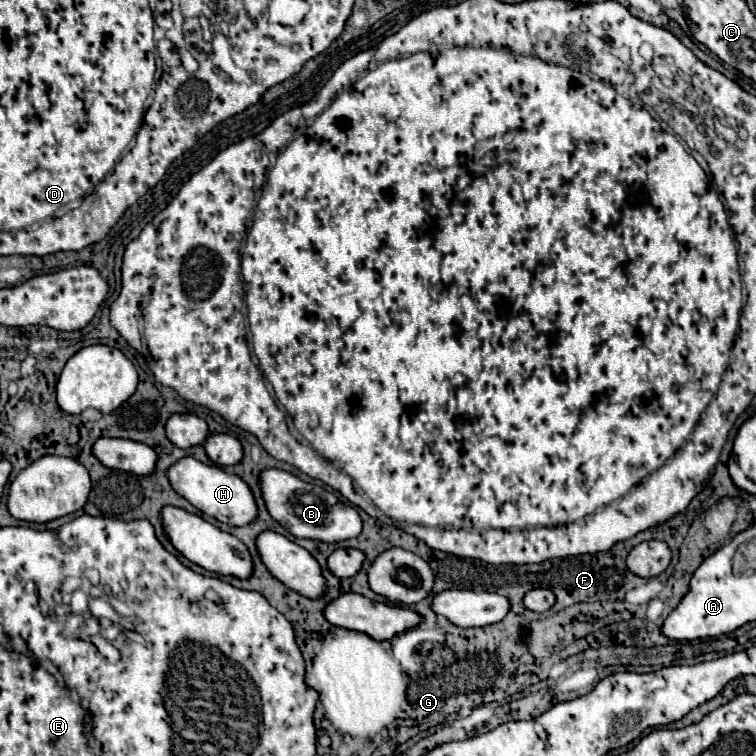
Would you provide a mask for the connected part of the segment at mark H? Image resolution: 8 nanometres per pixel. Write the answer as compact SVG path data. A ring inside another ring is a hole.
M186 456L168 470L168 478L172 488L180 496L184 496L192 506L202 510L206 516L216 518L218 522L224 522L230 526L244 526L258 516L258 506L248 484L240 476L228 474L218 466L208 466Z

